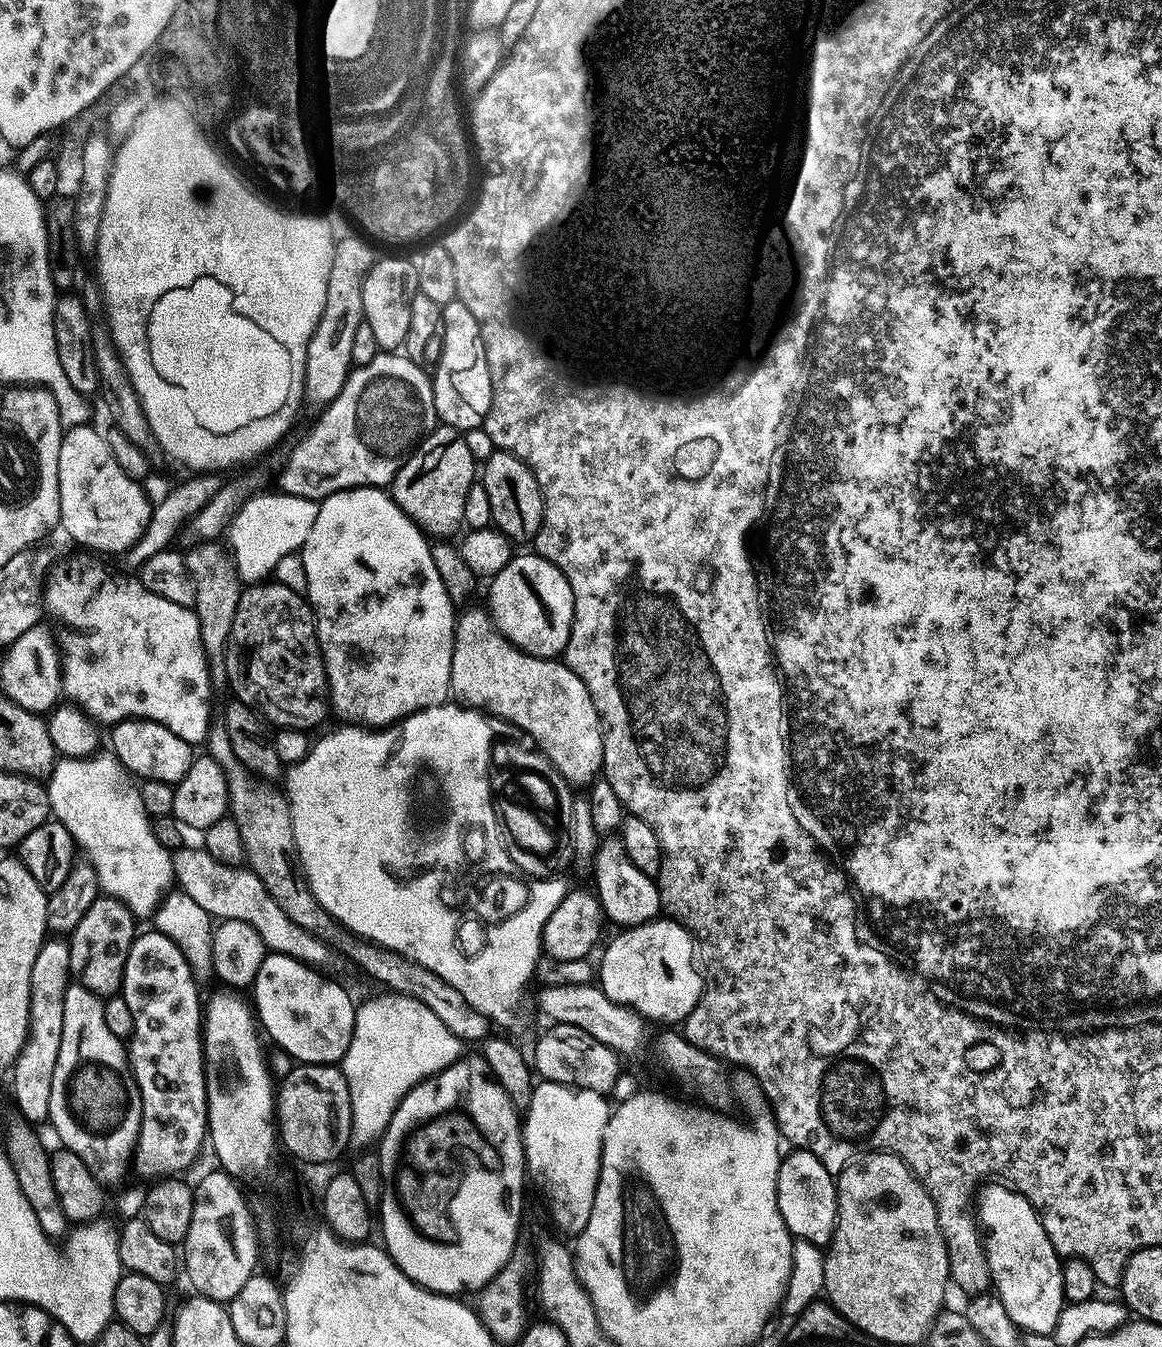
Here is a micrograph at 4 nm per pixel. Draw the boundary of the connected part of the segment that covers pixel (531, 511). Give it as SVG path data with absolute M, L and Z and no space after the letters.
M496 450L483 461L482 483L489 495L492 524L513 542L535 541L537 532L544 525L544 496L540 492L536 475L527 463L519 460L513 452Z

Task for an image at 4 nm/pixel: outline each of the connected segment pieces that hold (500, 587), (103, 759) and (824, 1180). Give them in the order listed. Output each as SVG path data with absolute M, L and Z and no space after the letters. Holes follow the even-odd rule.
M529 554L513 555L512 561L497 576L491 577L487 605L500 632L516 648L531 656L556 658L563 653L572 633L574 594L570 582L558 566L546 558Z
M95 755L91 758L60 758L52 768L51 776L47 777L48 806L53 819L64 825L70 838L74 838L87 852L87 859L93 867L94 878L99 889L105 894L113 896L116 892L127 890L126 874L130 868L130 862L136 864L138 876L144 870L144 890L140 890L140 901L144 914L152 914L158 909L164 893L175 881L175 872L171 851L161 846L153 836L151 821L142 806L142 798L139 789L133 784L128 784L128 774L124 771L119 760L113 755ZM104 804L120 804L120 812L116 812L116 818L104 822Z
M793 1149L781 1159L779 1174L776 1176L776 1197L778 1198L779 1213L783 1216L784 1225L795 1239L808 1241L812 1245L824 1248L831 1241L837 1220L837 1190L835 1177L829 1174L821 1164L821 1160L804 1149Z

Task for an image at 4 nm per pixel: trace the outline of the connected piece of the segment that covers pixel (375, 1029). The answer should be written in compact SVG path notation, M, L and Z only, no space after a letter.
M384 995L382 1000L370 1000L366 1004L360 1004L356 1010L354 1022L354 1034L350 1046L346 1050L342 1061L344 1077L348 1079L350 1086L350 1102L352 1103L352 1138L353 1145L368 1146L371 1142L379 1141L388 1129L390 1118L396 1107L402 1102L405 1094L421 1080L427 1080L430 1076L446 1070L449 1066L461 1059L465 1041L459 1040L442 1022L438 1022L437 1016L422 1002L418 1002L409 996Z

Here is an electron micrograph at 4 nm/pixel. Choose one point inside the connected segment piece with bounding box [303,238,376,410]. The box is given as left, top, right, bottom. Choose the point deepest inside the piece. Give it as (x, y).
(328, 363)

